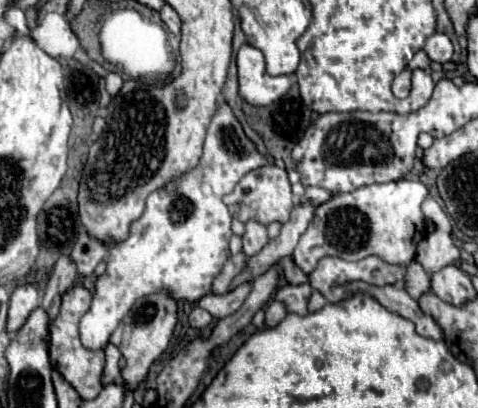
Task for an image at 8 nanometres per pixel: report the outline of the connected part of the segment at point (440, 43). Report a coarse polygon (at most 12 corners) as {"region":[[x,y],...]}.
{"region":[[445,33],[425,41],[423,51],[431,61],[453,59],[453,45]]}

